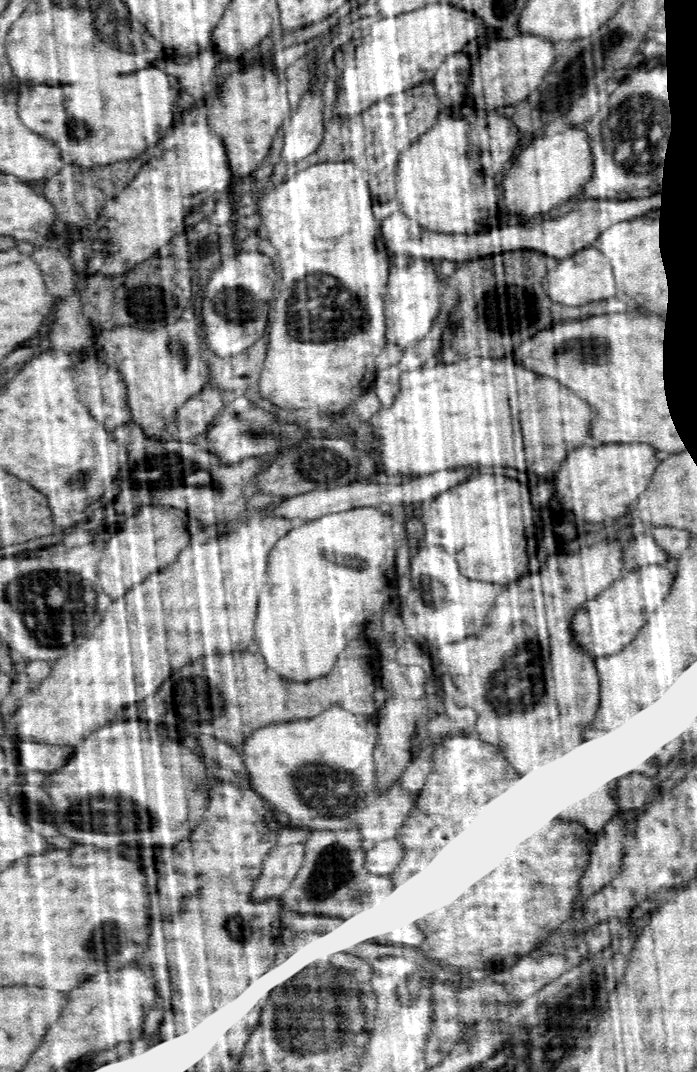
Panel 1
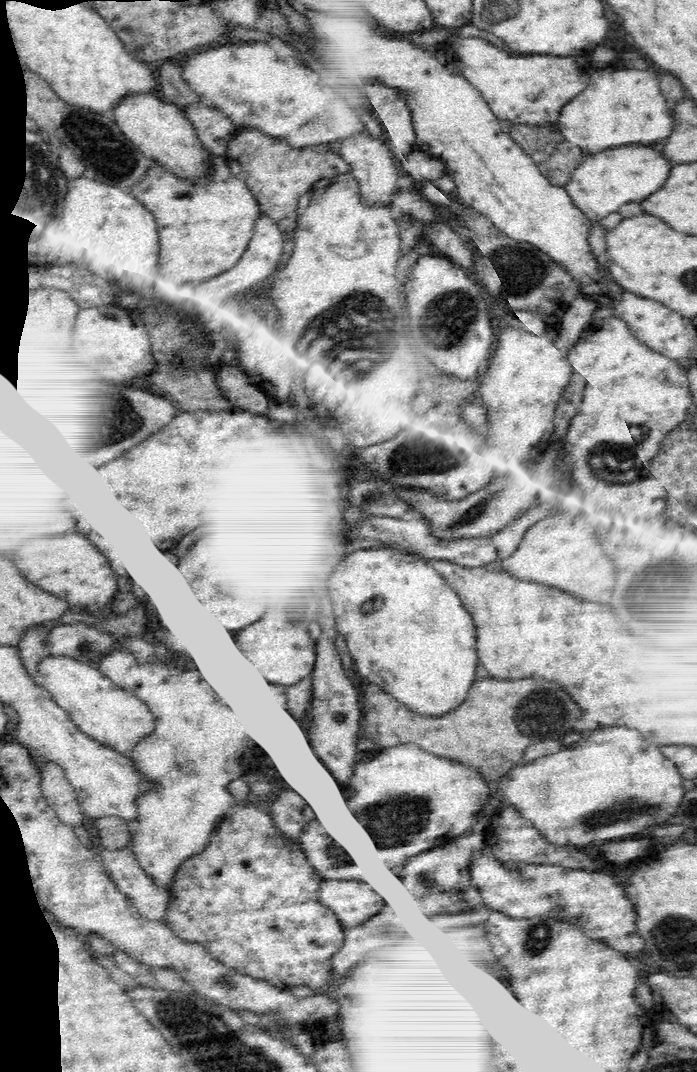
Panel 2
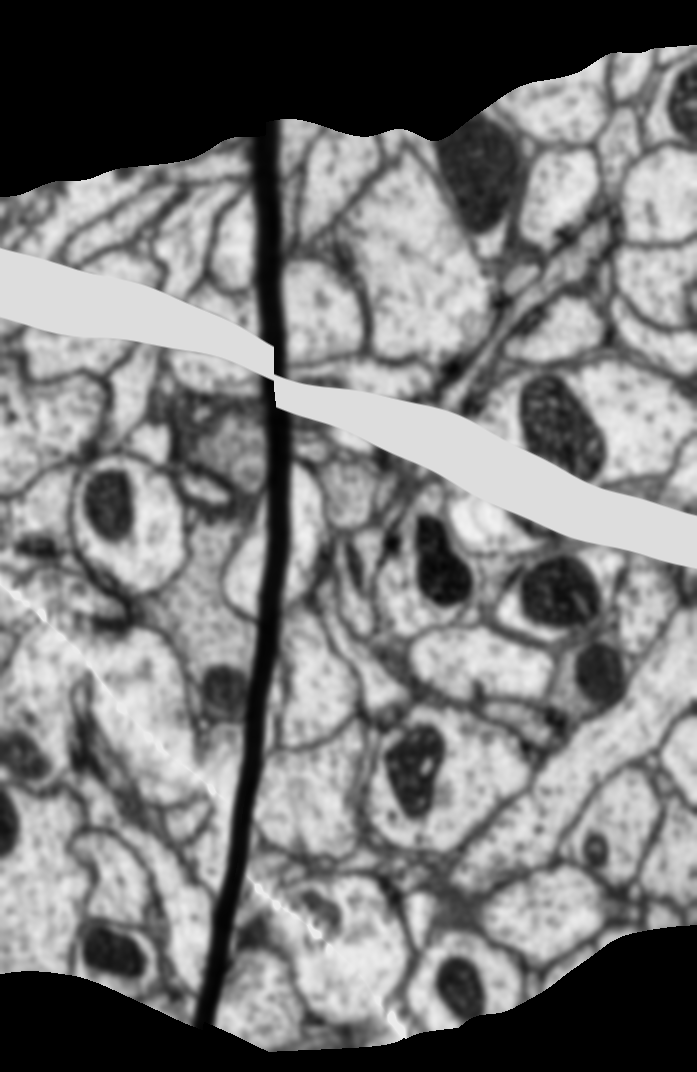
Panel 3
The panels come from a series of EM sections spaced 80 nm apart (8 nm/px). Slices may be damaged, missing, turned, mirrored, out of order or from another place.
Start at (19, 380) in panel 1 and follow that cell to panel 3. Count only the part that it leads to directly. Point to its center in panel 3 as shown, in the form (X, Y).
(434, 749)

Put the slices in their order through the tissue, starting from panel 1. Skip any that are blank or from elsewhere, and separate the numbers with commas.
1, 2, 3

